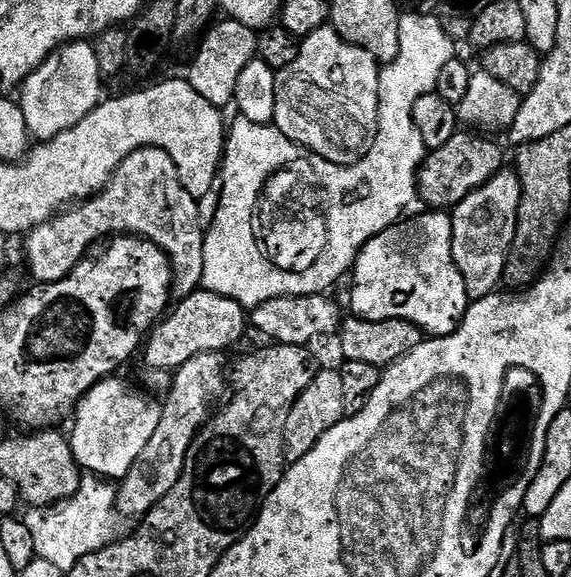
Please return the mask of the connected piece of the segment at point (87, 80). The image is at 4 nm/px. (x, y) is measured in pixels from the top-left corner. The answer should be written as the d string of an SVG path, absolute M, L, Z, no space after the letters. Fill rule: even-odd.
M74 40L71 44L62 44L38 66L19 89L19 103L26 119L27 130L34 141L44 142L63 134L63 130L71 130L71 126L79 126L91 110L95 110L103 99L101 93L103 77L99 70L99 58L95 54L93 44Z

